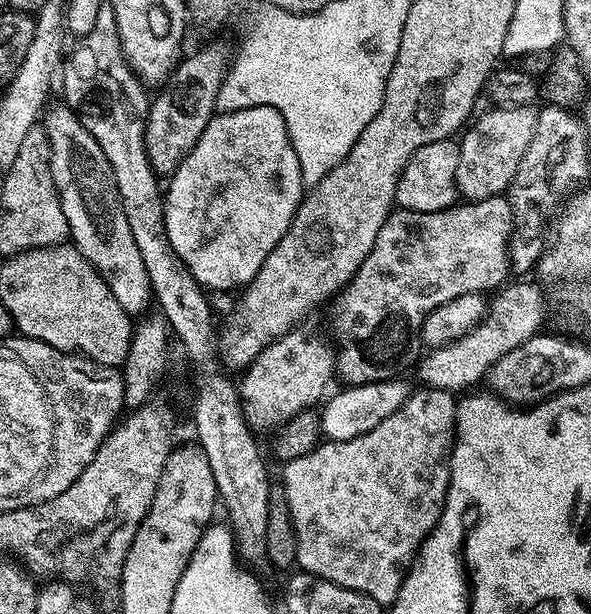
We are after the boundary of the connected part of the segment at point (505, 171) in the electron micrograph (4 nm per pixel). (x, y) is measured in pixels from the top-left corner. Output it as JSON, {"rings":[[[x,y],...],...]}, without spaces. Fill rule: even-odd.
{"rings":[[[497,105],[492,109],[494,111],[485,111],[481,116],[478,114],[459,139],[457,189],[469,201],[505,195],[510,181],[519,169],[519,161],[523,161],[523,153],[527,153],[527,145],[531,145],[531,137],[535,137],[538,113],[536,106]]]}

